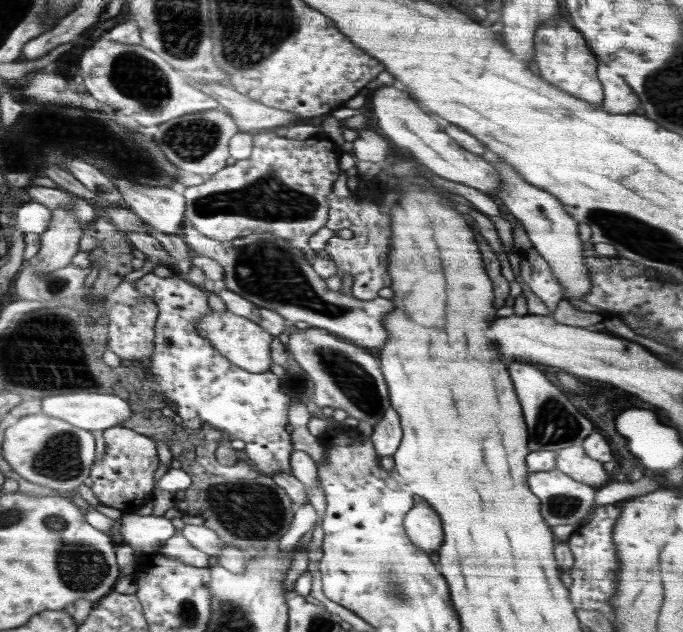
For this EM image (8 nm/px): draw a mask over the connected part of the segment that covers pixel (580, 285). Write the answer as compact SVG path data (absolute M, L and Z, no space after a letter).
M499 159L498 163L492 163L501 180L501 186L497 190L498 196L506 208L521 222L533 243L533 248L550 266L550 271L560 286L566 288L567 297L564 298L568 301L583 300L583 296L592 288L592 283L583 257L583 242L578 235L579 222L565 211L558 197L526 182L515 168L506 170L503 160Z

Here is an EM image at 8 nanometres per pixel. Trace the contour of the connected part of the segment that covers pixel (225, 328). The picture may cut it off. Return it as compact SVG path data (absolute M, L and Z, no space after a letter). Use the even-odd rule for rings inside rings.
M228 309L225 311L212 310L197 322L197 333L232 364L253 373L270 371L273 363L270 342L274 336L245 316L238 316Z

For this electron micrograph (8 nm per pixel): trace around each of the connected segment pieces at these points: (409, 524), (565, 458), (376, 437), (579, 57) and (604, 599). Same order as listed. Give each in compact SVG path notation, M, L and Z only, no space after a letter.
M426 501L414 505L403 518L403 528L410 540L422 551L439 552L444 542L442 522L438 513Z
M579 444L558 451L556 470L594 488L603 487L602 484L608 480L609 476L603 464L598 460L590 459Z
M387 408L379 423L375 424L371 441L378 453L383 456L394 456L402 438L402 427L398 413L392 408Z
M562 17L542 24L534 33L535 61L547 82L590 104L602 104L602 84L598 82L596 56L589 50L585 38Z
M614 504L596 506L586 524L577 527L572 536L566 541L574 557L574 564L569 573L573 583L570 586L570 600L574 606L587 611L598 611L604 616L612 612L608 606L610 596L616 590L616 574L618 574L617 548L613 543L614 526L618 522L621 508Z

